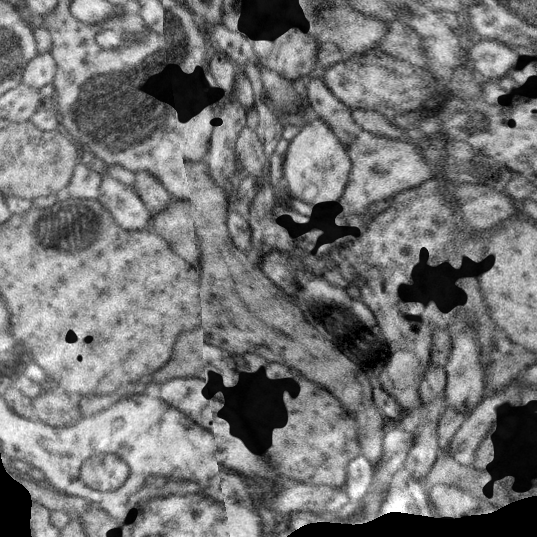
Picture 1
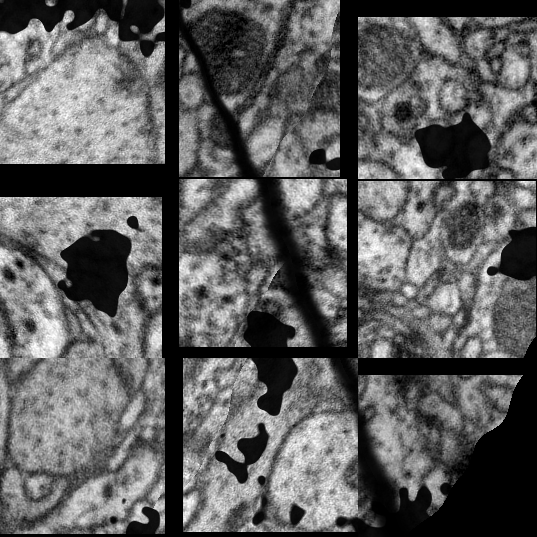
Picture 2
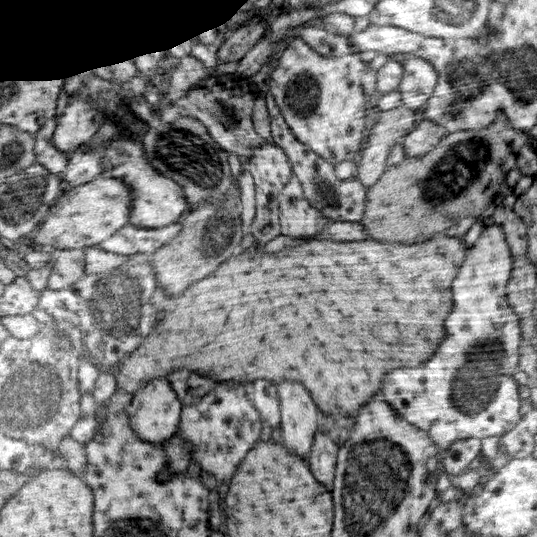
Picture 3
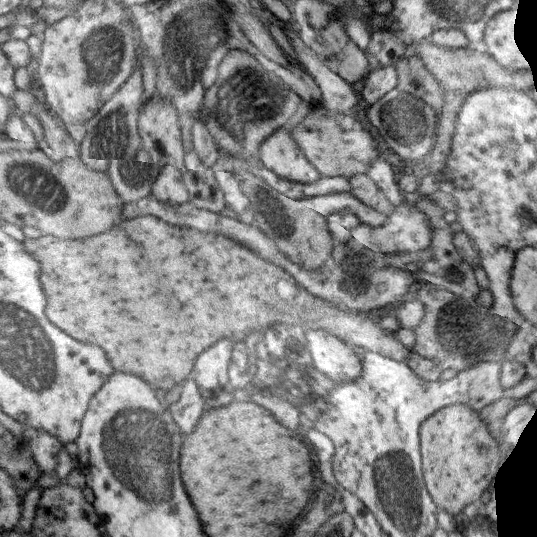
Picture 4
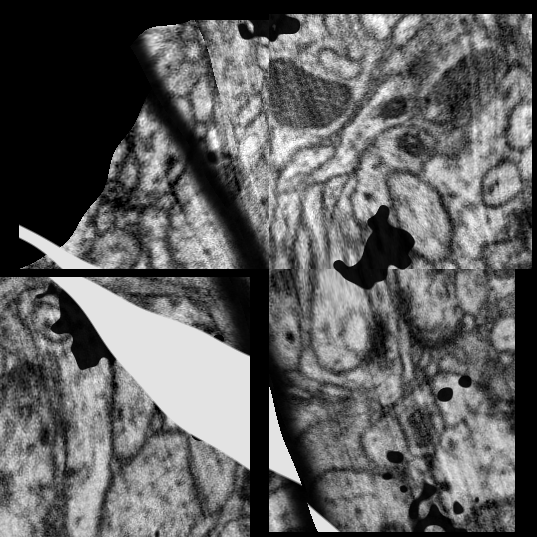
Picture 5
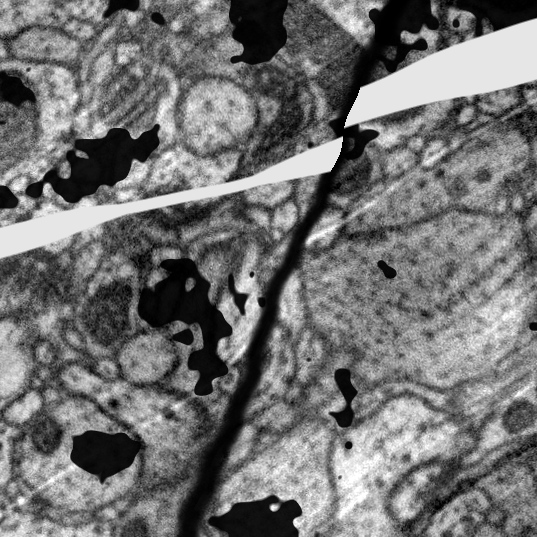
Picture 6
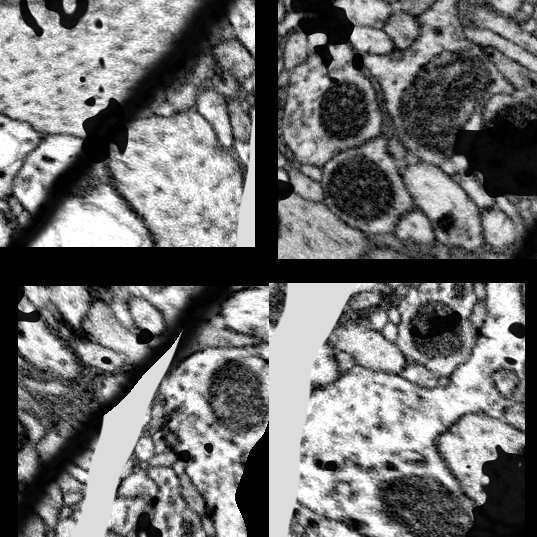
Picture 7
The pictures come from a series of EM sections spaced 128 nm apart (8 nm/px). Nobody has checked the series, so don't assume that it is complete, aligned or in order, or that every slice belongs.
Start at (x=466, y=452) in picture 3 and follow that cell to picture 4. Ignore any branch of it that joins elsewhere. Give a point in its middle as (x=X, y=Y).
(x=45, y=449)

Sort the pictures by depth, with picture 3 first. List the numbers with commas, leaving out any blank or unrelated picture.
3, 4, 7, 6, 2, 5, 1

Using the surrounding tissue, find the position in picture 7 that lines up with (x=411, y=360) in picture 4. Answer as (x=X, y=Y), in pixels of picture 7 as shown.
(x=404, y=372)

